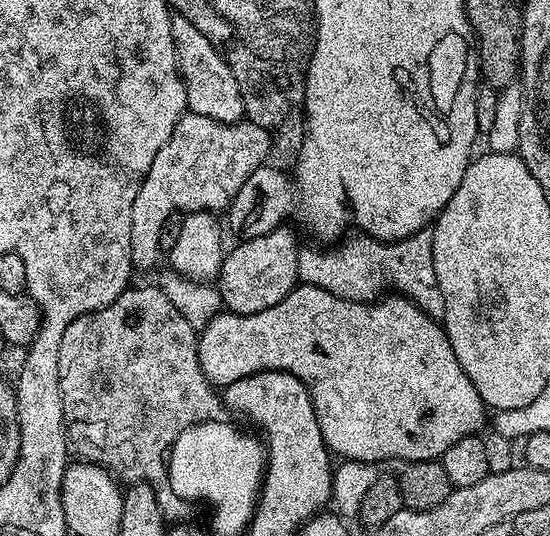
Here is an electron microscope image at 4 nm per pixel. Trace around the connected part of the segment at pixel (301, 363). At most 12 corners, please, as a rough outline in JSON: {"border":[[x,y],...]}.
{"border":[[299,284],[218,313],[215,388],[297,376],[332,455],[433,462],[489,422],[436,319]]}

